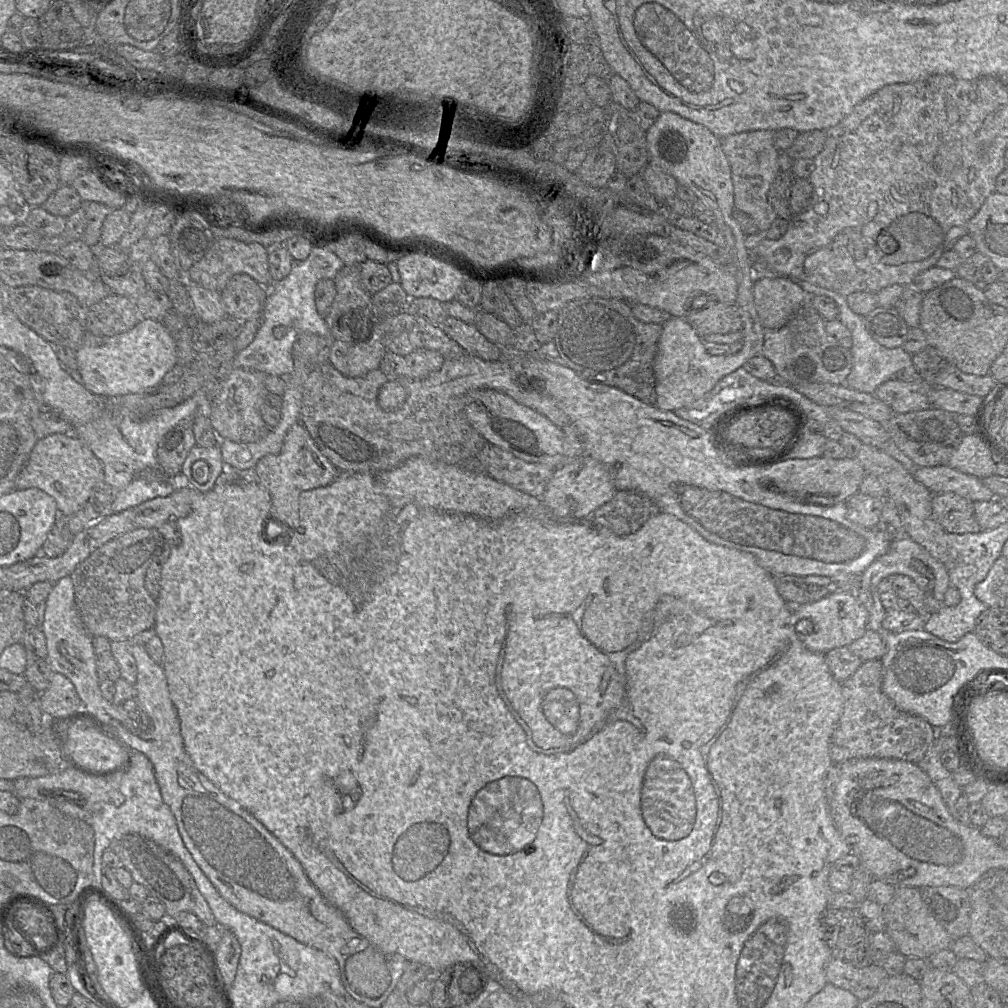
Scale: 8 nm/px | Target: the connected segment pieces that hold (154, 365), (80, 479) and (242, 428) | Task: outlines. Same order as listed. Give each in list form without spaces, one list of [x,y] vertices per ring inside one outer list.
[[[141,319],[131,330],[115,336],[85,334],[76,359],[85,388],[97,396],[110,398],[137,394],[160,385],[165,374],[176,365],[176,349],[161,322]]]
[[[73,433],[51,434],[36,442],[26,464],[15,479],[14,489],[43,490],[55,499],[60,517],[68,518],[87,502],[94,487],[104,482],[103,479],[101,461],[80,438]]]
[[[234,368],[223,382],[218,395],[211,400],[208,418],[220,440],[251,443],[264,438],[270,427],[260,414],[260,407],[265,403],[268,390],[264,386],[266,373],[249,369]]]

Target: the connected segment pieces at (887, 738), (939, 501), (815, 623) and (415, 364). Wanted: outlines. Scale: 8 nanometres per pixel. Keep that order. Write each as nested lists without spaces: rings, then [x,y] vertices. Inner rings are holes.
[[[880,659],[863,661],[853,675],[842,683],[843,711],[831,740],[833,763],[860,758],[897,759],[918,763],[936,738],[936,729],[924,718],[899,709],[882,689],[883,665]]]
[[[954,493],[932,495],[933,518],[947,533],[977,533],[982,530],[970,500]]]
[[[834,590],[815,602],[792,605],[794,626],[799,639],[812,652],[827,653],[833,648],[848,646],[867,631],[869,612],[857,597],[857,591]]]
[[[421,348],[404,356],[387,353],[382,358],[378,369],[389,375],[423,379],[437,372],[444,360],[445,358],[437,351]]]

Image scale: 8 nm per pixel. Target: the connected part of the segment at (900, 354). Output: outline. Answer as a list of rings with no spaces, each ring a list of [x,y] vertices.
[[[803,280],[797,281],[797,283],[808,297],[822,295],[833,299],[839,309],[838,320],[846,326],[851,333],[852,347],[850,352],[852,355],[852,370],[847,376],[845,382],[846,386],[858,392],[873,394],[878,386],[888,380],[895,379],[895,374],[899,370],[907,371],[909,375],[912,376],[913,380],[922,380],[913,364],[912,355],[906,352],[903,347],[889,349],[874,340],[865,328],[865,317],[854,313],[848,306],[845,297],[834,291],[816,286]]]

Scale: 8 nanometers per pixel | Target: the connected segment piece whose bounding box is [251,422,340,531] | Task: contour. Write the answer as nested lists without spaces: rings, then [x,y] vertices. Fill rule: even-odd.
[[[301,422],[287,431],[283,447],[278,454],[263,456],[251,470],[251,478],[265,488],[271,498],[272,513],[277,519],[277,530],[289,531],[299,520],[299,496],[303,491],[326,486],[340,471],[321,453]]]

